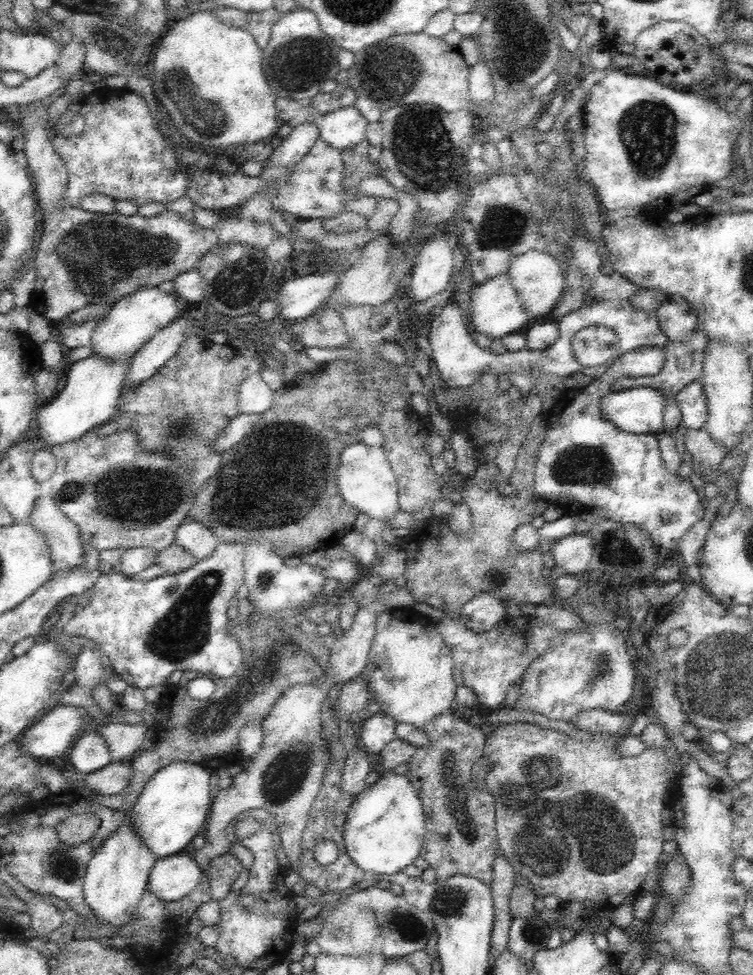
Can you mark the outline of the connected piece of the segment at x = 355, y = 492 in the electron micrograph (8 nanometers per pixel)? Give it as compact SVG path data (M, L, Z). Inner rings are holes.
M363 442L352 443L342 452L337 470L338 489L344 501L372 520L390 520L400 509L398 482L389 459L380 444L368 446Z

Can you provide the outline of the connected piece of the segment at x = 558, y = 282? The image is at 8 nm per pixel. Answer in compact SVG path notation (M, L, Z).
M546 249L528 250L518 256L513 256L510 260L506 275L510 277L520 303L524 307L524 312L528 313L529 317L552 314L552 310L566 292L564 274L558 261L556 252Z

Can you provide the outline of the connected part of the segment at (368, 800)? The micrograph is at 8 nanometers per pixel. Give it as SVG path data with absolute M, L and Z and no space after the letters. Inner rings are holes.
M384 772L372 786L353 798L344 824L344 846L363 871L393 875L418 858L423 849L425 826L423 804L409 778L405 774Z

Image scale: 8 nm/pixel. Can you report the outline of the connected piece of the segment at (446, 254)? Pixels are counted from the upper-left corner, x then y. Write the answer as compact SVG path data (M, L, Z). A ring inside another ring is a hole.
M448 237L421 240L422 248L414 258L410 271L410 296L418 302L427 301L442 293L452 278L452 252Z

